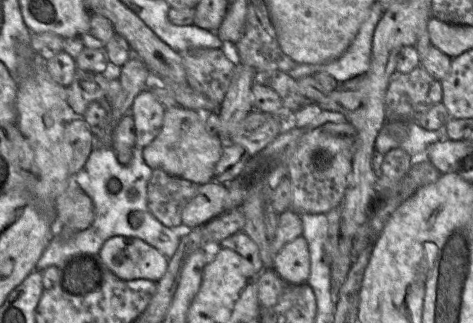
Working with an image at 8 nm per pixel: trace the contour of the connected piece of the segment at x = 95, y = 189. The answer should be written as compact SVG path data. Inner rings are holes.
M134 146L131 161L122 165L111 147L95 147L84 167L73 176L73 183L88 195L94 205L94 221L88 229L77 232L69 240L62 240L54 234L39 258L36 270L41 272L52 265L62 267L79 254L98 255L105 241L114 236L139 238L170 259L177 250L182 235L161 224L148 209L147 186L152 172L143 159L141 148ZM131 189L136 191L134 198L128 195Z

